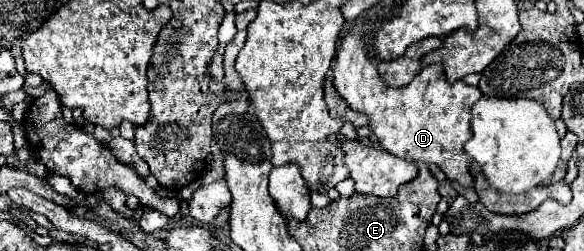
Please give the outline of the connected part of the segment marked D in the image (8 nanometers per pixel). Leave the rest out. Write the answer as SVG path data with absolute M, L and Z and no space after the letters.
M358 25L344 41L342 49L338 51L334 59L334 89L338 95L342 95L352 111L364 113L370 119L370 129L378 137L378 143L382 145L384 151L406 159L406 161L422 161L422 163L436 163L450 181L458 181L464 187L472 187L474 179L470 175L470 157L464 153L464 143L472 137L470 131L470 107L482 97L478 87L470 87L464 81L448 83L442 71L442 65L428 65L422 69L418 77L408 87L386 87L376 71L374 59L368 57L368 51L364 47L366 43L362 41L362 25Z

